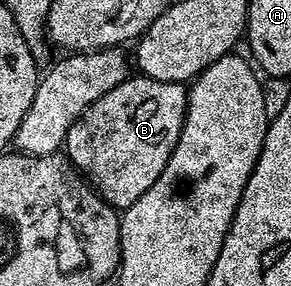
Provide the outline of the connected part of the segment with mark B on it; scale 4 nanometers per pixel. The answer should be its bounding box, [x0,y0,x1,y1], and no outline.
[65,77,188,208]

